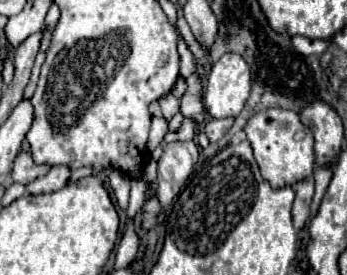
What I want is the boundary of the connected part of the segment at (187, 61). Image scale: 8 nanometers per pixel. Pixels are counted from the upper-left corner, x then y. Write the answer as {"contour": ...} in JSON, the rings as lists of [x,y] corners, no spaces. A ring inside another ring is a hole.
{"contour":[[[179,34],[179,46],[177,48],[179,48],[179,54],[181,54],[181,76],[187,78],[191,72],[195,72],[195,66],[193,66],[193,60],[191,60],[191,50],[183,42],[181,34]]]}

